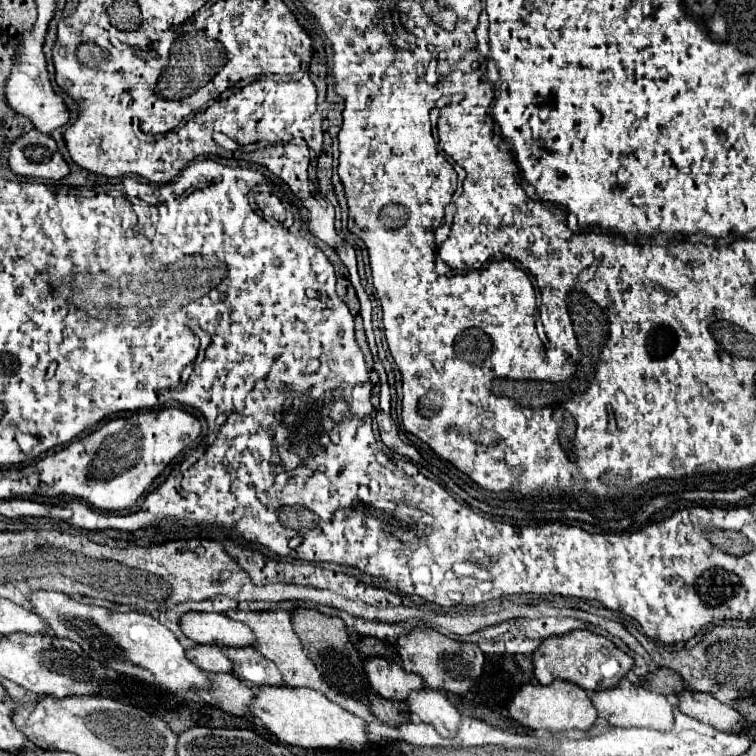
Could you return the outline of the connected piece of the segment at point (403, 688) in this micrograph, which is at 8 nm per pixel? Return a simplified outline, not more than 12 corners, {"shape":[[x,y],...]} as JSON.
{"shape":[[381,657],[365,661],[371,687],[385,699],[407,701],[423,679]]}

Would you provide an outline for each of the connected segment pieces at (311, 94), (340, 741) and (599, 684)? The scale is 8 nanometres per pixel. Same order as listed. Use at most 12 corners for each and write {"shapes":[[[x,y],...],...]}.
{"shapes":[[[307,75],[256,80],[209,111],[239,145],[291,141],[323,151]],[[259,687],[251,713],[303,749],[371,749],[367,723],[313,689]],[[573,631],[533,653],[541,685],[617,687],[635,659],[607,637]]]}

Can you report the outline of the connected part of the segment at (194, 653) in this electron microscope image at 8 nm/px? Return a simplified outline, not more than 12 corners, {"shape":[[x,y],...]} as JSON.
{"shape":[[197,645],[187,657],[205,673],[231,673],[233,663],[215,645]]}

